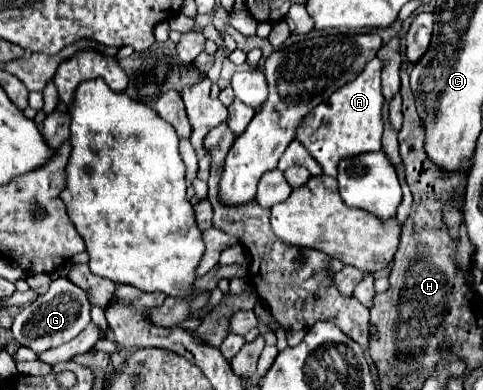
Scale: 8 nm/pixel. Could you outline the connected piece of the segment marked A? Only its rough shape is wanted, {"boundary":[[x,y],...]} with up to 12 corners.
{"boundary":[[382,62],[314,108],[298,140],[336,176],[382,148]]}

